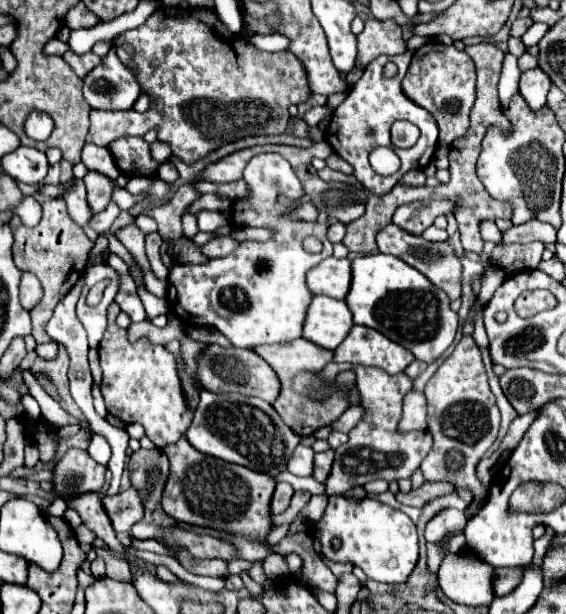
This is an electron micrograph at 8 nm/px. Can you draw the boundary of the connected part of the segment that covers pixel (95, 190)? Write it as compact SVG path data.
M87 172L85 178L83 178L85 186L87 186L87 202L89 202L89 208L93 214L99 214L107 208L109 200L111 200L111 180L103 174L93 174L93 172Z

